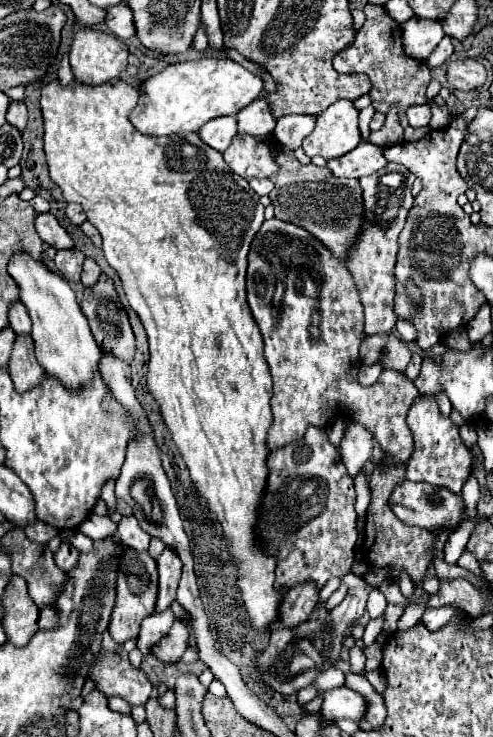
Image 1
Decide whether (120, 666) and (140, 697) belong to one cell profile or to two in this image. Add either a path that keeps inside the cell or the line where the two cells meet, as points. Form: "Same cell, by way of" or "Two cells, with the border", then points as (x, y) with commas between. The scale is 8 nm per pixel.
Same cell, by way of (123, 682), (137, 688)

